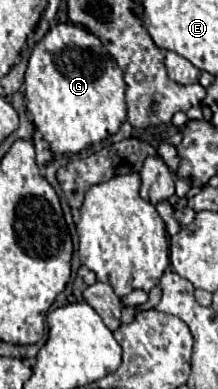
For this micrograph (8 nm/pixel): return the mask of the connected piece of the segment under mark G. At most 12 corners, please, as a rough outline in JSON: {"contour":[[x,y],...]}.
{"contour":[[72,22],[36,42],[32,122],[76,154],[126,120],[122,70]]}

